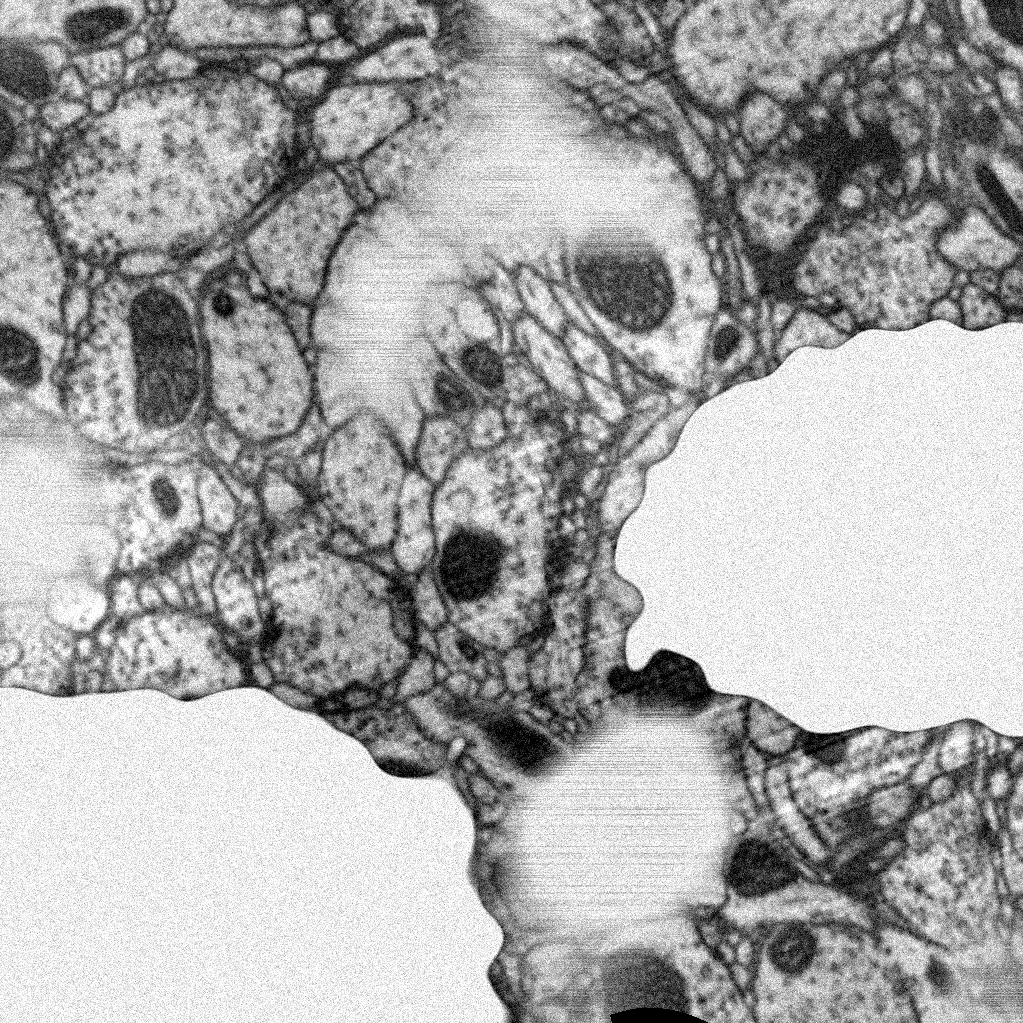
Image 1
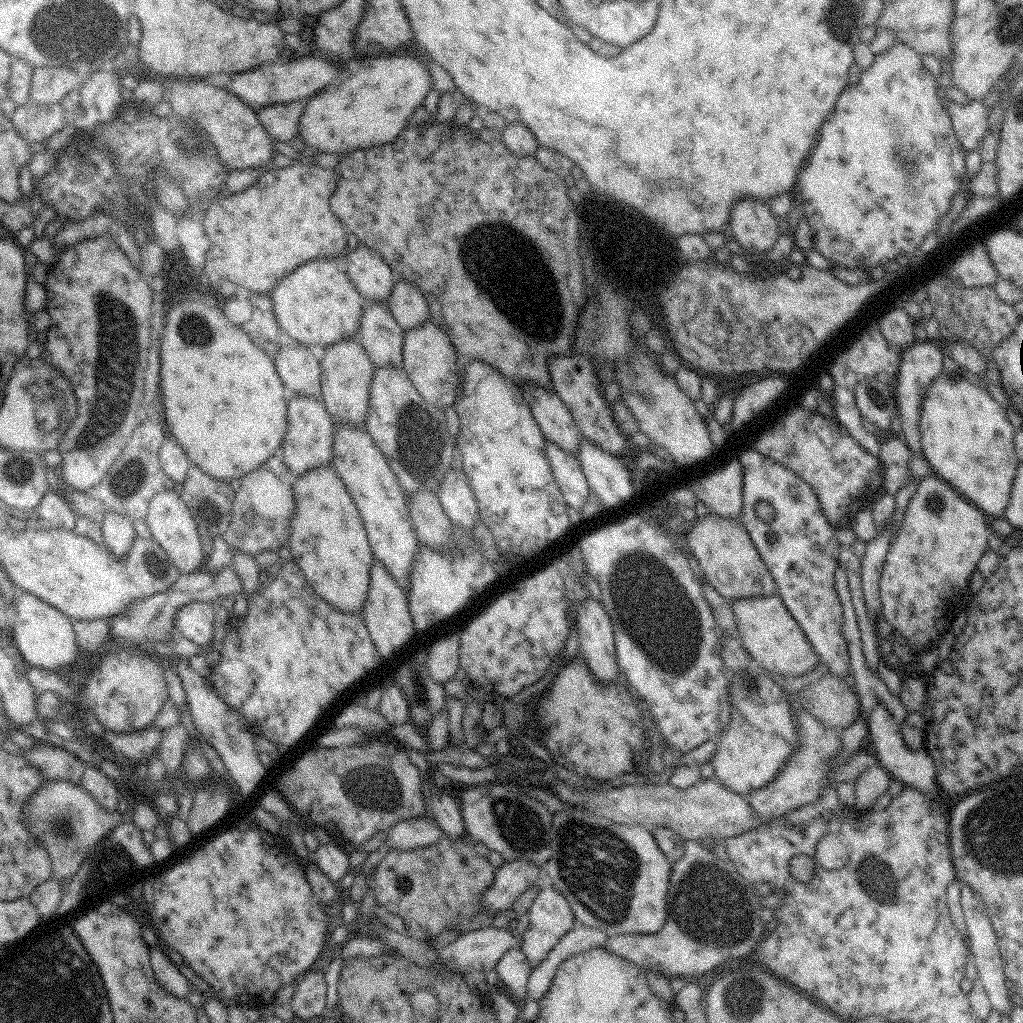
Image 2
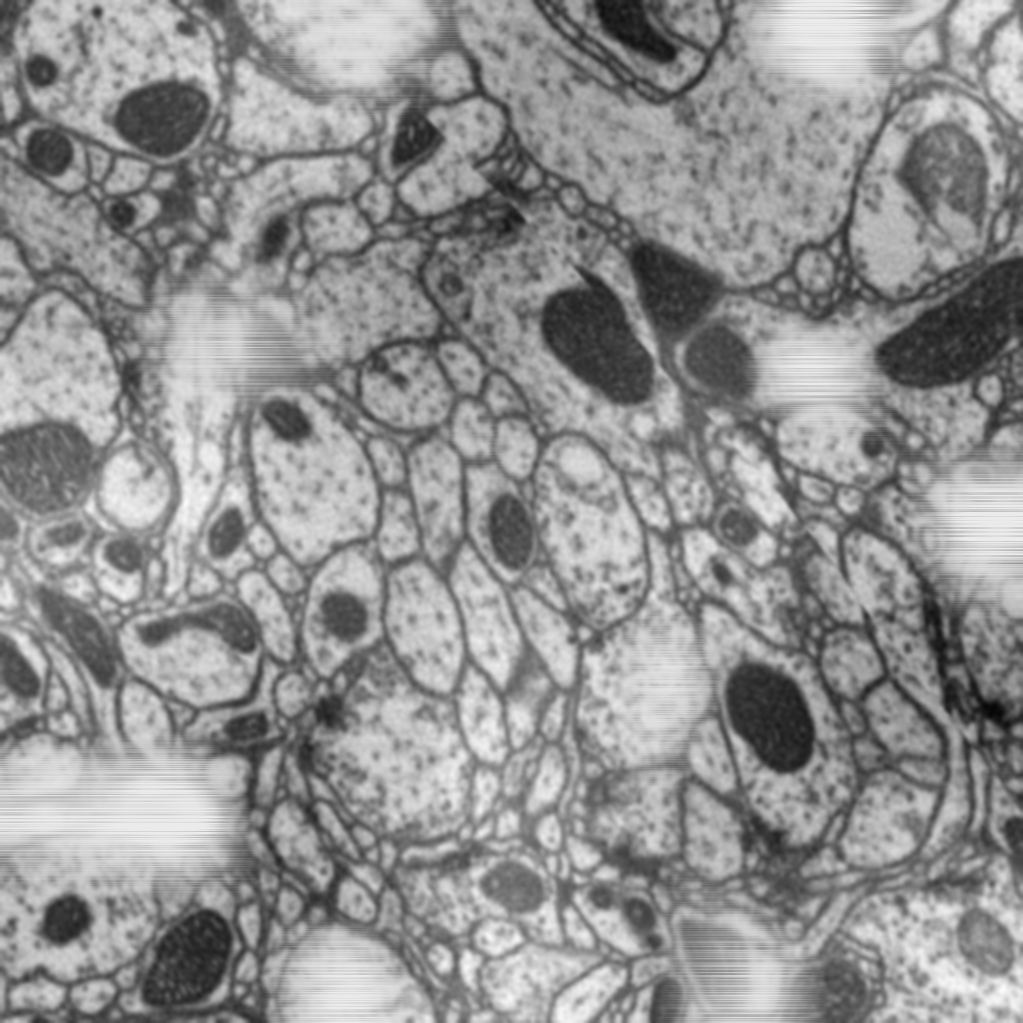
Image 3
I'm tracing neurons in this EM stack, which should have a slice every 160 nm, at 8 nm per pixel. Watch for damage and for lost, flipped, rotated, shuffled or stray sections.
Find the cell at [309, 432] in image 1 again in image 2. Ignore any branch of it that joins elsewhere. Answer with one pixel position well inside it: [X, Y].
[262, 515]

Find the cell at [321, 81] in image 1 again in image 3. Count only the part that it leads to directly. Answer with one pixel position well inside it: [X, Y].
[379, 200]

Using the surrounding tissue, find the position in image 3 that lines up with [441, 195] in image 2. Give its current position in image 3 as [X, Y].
[523, 267]

